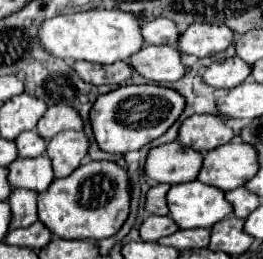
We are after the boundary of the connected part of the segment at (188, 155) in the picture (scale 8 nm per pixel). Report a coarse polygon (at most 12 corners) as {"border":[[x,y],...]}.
{"border":[[177,141],[145,159],[151,183],[197,179],[203,155]]}

